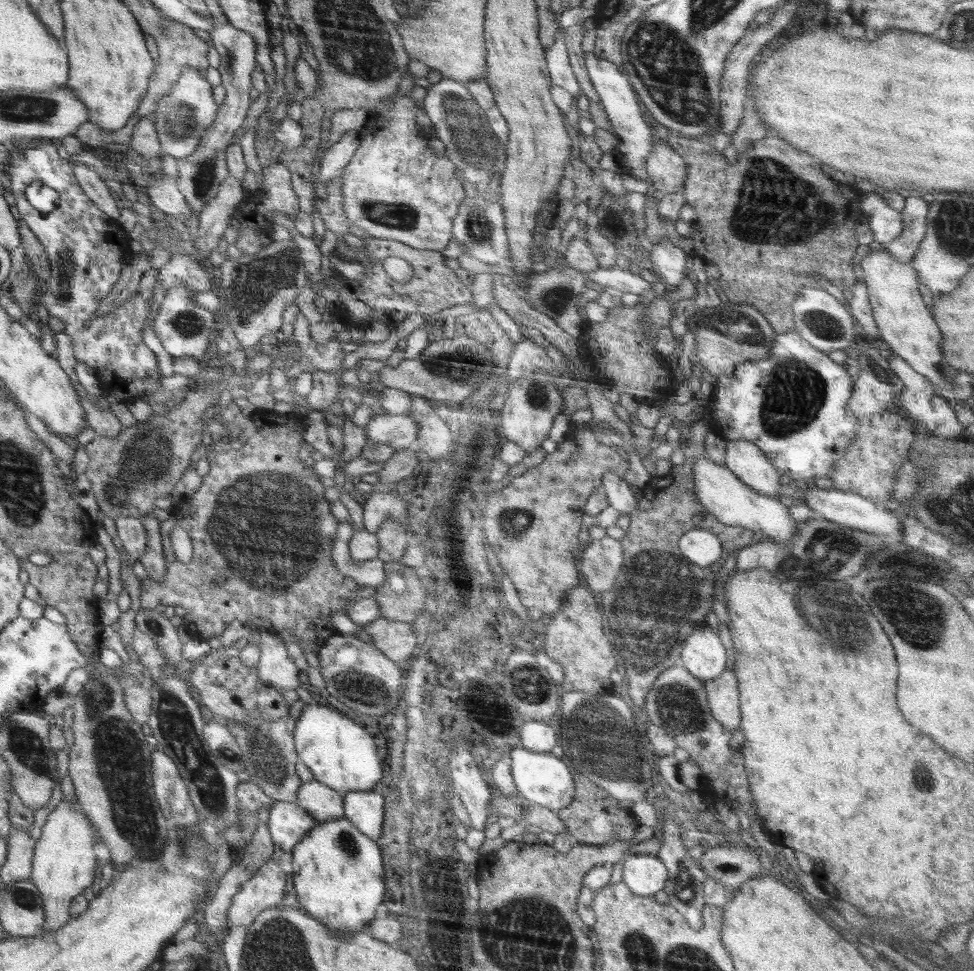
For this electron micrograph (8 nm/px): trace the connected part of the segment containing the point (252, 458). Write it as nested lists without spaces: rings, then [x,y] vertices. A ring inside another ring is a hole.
[[[232,402],[227,407],[222,407],[219,405],[215,406],[215,414],[220,414],[220,418],[224,418],[224,424],[228,424],[232,428],[232,436],[246,436],[246,444],[238,450],[226,450],[226,452],[232,452],[232,454],[222,454],[222,452],[212,452],[208,459],[206,460],[208,465],[208,472],[206,476],[203,477],[202,485],[198,488],[198,491],[190,499],[183,502],[183,511],[174,511],[173,516],[171,516],[167,522],[160,523],[160,534],[161,534],[161,544],[163,545],[164,558],[166,559],[166,576],[164,577],[164,582],[154,582],[149,575],[146,578],[141,579],[141,609],[143,610],[154,610],[158,605],[164,605],[166,607],[183,607],[186,609],[186,615],[183,616],[184,623],[183,626],[189,634],[198,634],[198,638],[206,638],[208,641],[214,637],[220,637],[220,634],[226,630],[228,624],[232,621],[240,621],[243,623],[252,622],[256,624],[259,628],[264,628],[271,630],[275,633],[281,630],[288,629],[290,634],[294,634],[298,638],[300,644],[304,644],[306,648],[310,648],[314,654],[318,657],[318,652],[321,648],[324,648],[324,644],[329,640],[334,634],[337,634],[336,630],[332,626],[332,616],[336,613],[343,613],[347,615],[350,608],[360,599],[356,595],[356,590],[360,588],[360,583],[357,583],[348,577],[338,569],[336,565],[332,563],[332,553],[330,550],[333,548],[333,540],[336,538],[337,529],[339,528],[339,521],[331,513],[331,503],[326,500],[325,488],[320,481],[319,475],[315,472],[315,469],[305,467],[304,463],[300,462],[298,451],[302,446],[306,447],[304,440],[305,432],[305,421],[298,417],[298,415],[292,413],[286,413],[285,415],[275,416],[273,412],[254,412],[251,415],[244,415],[238,405]],[[177,526],[182,527],[186,530],[186,534],[190,537],[190,542],[194,546],[193,557],[190,558],[190,562],[178,561],[178,558],[173,552],[171,546],[171,532]],[[216,570],[222,570],[226,572],[226,581],[222,583],[214,583],[214,572]],[[228,584],[234,584],[234,588],[230,588]]]

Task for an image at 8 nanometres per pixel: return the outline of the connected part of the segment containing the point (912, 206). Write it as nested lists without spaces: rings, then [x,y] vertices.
[[[919,194],[905,198],[902,215],[902,234],[885,245],[885,249],[898,262],[910,263],[925,237],[929,203]]]

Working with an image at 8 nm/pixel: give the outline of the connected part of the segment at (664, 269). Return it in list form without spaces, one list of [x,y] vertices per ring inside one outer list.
[[[660,240],[649,245],[650,260],[660,272],[663,282],[679,286],[689,271],[689,254],[674,246],[670,240]]]

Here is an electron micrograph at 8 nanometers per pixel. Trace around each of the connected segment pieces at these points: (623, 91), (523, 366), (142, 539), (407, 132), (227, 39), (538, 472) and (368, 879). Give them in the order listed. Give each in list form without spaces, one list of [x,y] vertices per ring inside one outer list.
[[[593,52],[584,53],[583,58],[588,78],[590,78],[594,90],[596,90],[596,94],[605,108],[614,135],[620,141],[614,151],[615,160],[619,166],[618,170],[637,179],[648,181],[649,176],[644,162],[646,162],[646,156],[652,152],[652,145],[656,140],[654,138],[655,131],[643,120],[644,116],[638,107],[636,92],[634,92],[628,78],[608,60],[597,58]]]
[[[530,339],[522,340],[516,344],[511,352],[508,368],[508,386],[520,376],[530,374],[534,370],[548,370],[553,367],[552,358],[548,357],[544,348]]]
[[[120,517],[116,518],[118,538],[128,556],[123,561],[124,566],[132,567],[139,560],[142,553],[148,549],[148,538],[144,524],[140,518]]]
[[[408,95],[396,96],[384,113],[370,113],[373,134],[364,134],[360,145],[342,172],[342,206],[351,224],[371,237],[403,242],[418,250],[443,251],[452,238],[453,220],[465,198],[464,186],[456,177],[457,166],[446,156],[438,156],[420,138],[416,123],[418,105]]]
[[[229,23],[218,24],[213,29],[210,46],[220,55],[220,66],[217,69],[222,78],[221,85],[226,89],[226,97],[218,107],[215,121],[202,136],[196,150],[190,156],[177,159],[178,190],[190,205],[190,209],[196,211],[196,215],[199,215],[202,207],[216,196],[220,183],[229,176],[226,148],[235,139],[234,134],[241,128],[247,117],[247,110],[254,101],[249,95],[249,90],[253,87],[250,74],[257,68],[254,58],[257,45],[254,37],[246,31],[232,27]]]
[[[572,424],[564,441],[558,443],[558,449],[547,453],[542,463],[535,464],[535,467],[528,469],[525,474],[514,478],[502,490],[482,496],[482,535],[496,550],[502,568],[508,572],[508,578],[514,582],[517,593],[520,594],[524,608],[535,607],[542,611],[546,618],[551,617],[561,609],[561,602],[569,590],[581,584],[574,556],[580,547],[579,531],[586,500],[596,490],[602,489],[601,480],[605,473],[622,478],[628,469],[629,460],[622,449],[608,448],[594,436],[591,429],[576,430]]]
[[[342,817],[318,823],[304,838],[301,838],[291,853],[296,898],[306,908],[306,912],[336,936],[342,934],[348,939],[354,932],[366,931],[368,922],[374,919],[376,908],[382,904],[386,894],[384,863],[376,841],[362,834],[352,822]]]

